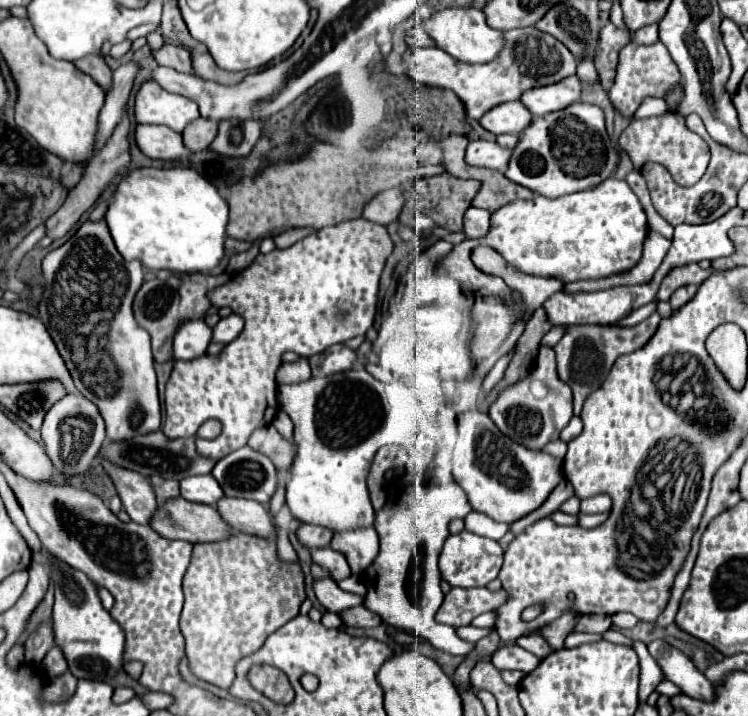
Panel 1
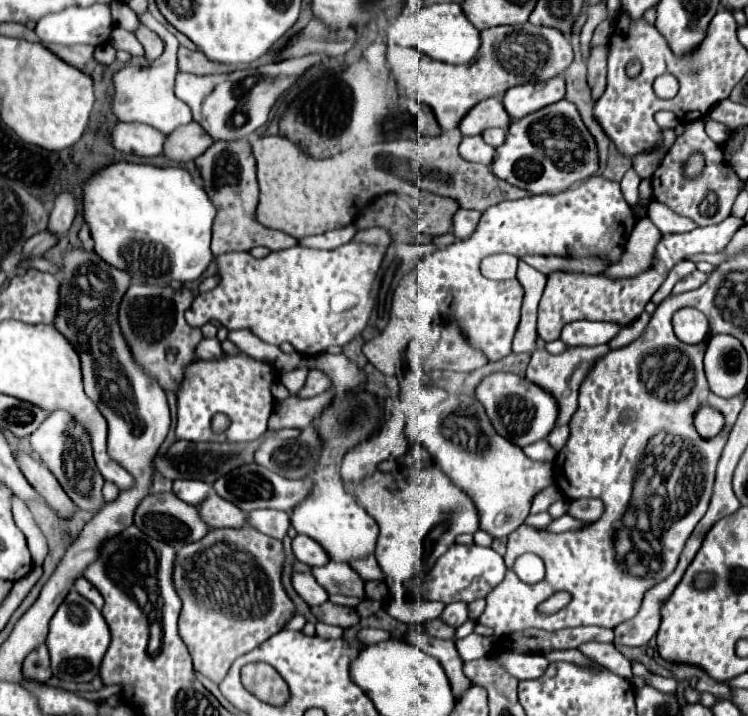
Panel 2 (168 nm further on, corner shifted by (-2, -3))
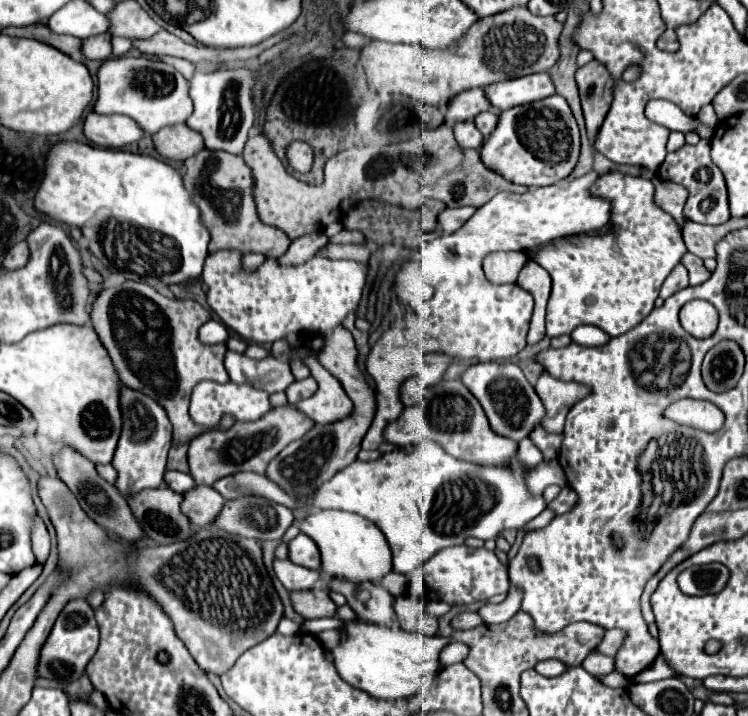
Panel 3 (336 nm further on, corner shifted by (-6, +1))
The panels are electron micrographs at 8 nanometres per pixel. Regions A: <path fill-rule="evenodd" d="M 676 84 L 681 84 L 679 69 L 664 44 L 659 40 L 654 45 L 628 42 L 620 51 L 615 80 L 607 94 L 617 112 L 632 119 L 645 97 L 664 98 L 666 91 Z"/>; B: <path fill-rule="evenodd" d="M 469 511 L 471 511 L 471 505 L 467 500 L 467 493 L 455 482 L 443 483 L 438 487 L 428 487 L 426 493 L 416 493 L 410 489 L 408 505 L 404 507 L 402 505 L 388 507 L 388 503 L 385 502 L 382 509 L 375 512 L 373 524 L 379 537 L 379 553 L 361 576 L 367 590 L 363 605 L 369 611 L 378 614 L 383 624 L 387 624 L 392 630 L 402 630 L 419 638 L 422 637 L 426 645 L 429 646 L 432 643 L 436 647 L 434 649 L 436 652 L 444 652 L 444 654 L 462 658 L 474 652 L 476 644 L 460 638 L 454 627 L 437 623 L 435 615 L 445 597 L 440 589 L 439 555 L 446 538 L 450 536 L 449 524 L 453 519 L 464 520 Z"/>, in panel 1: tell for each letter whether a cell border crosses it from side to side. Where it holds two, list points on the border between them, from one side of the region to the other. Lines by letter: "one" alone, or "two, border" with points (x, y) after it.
A: one
B: one

